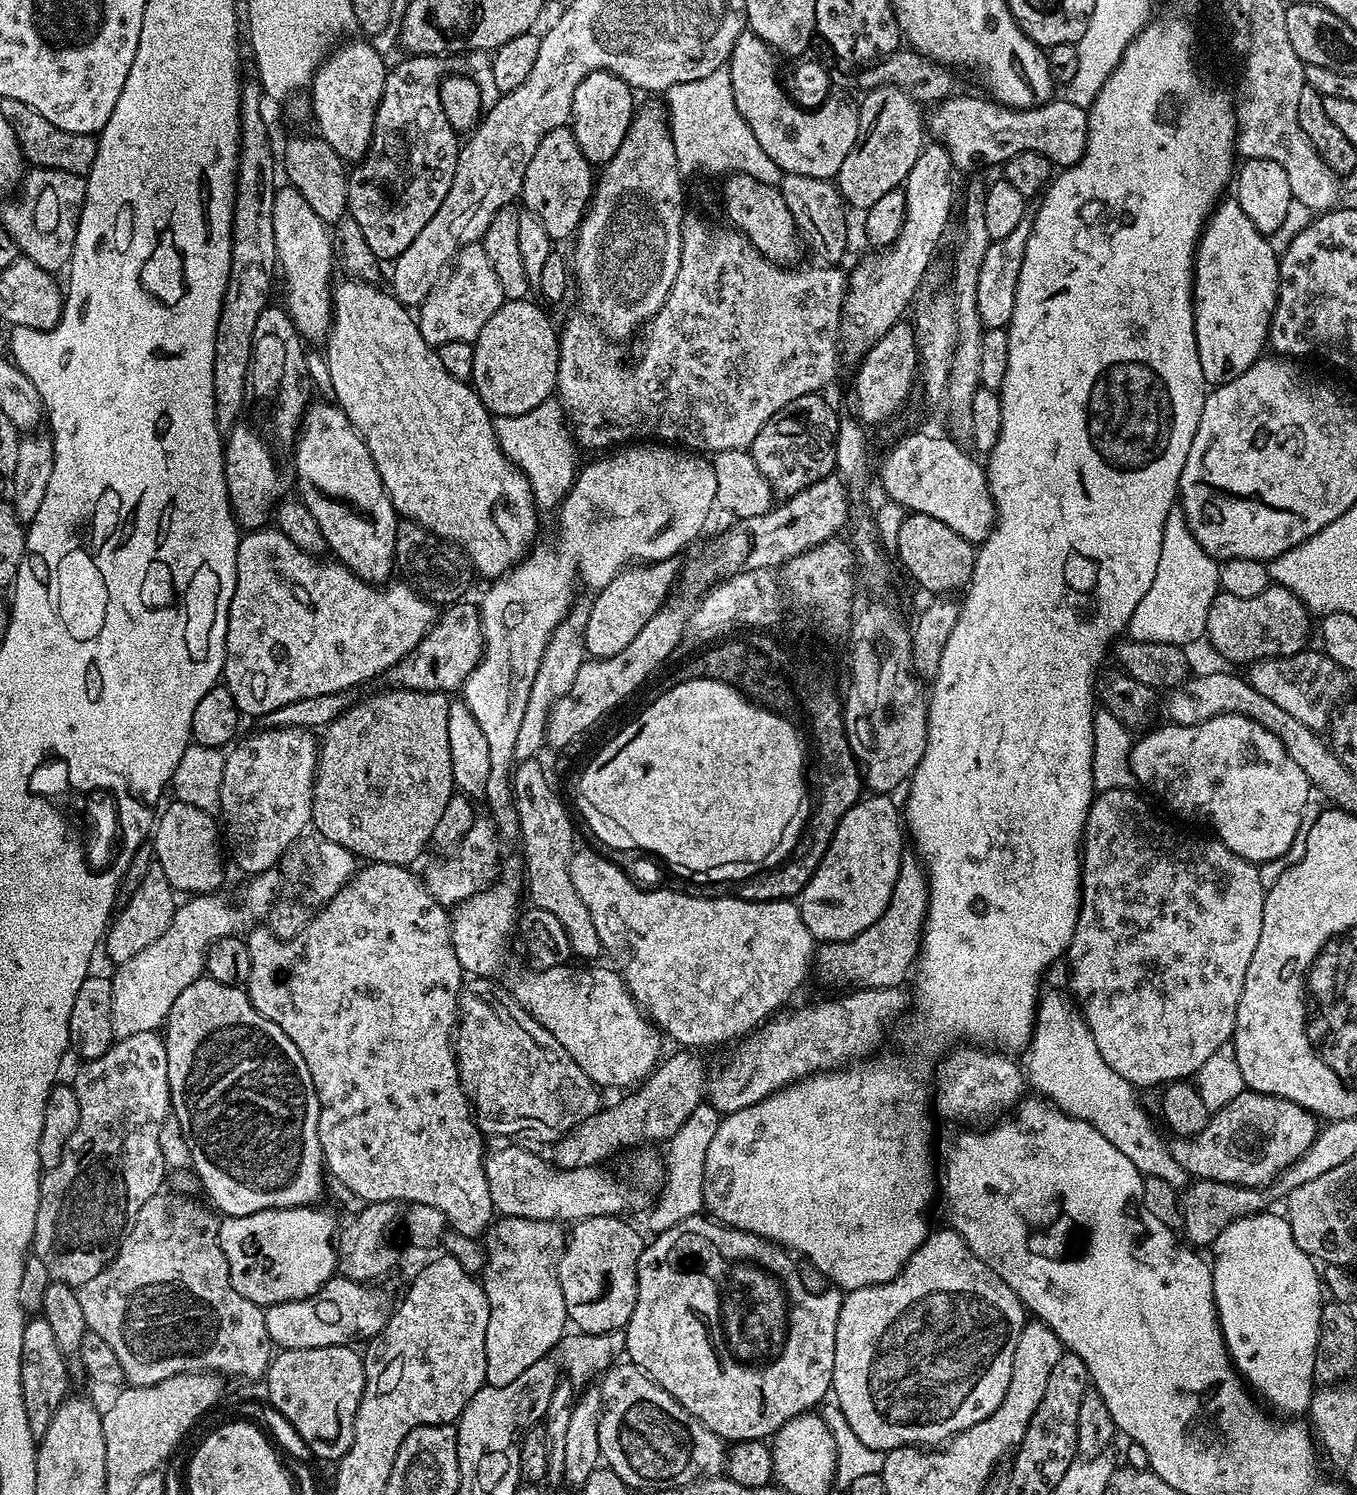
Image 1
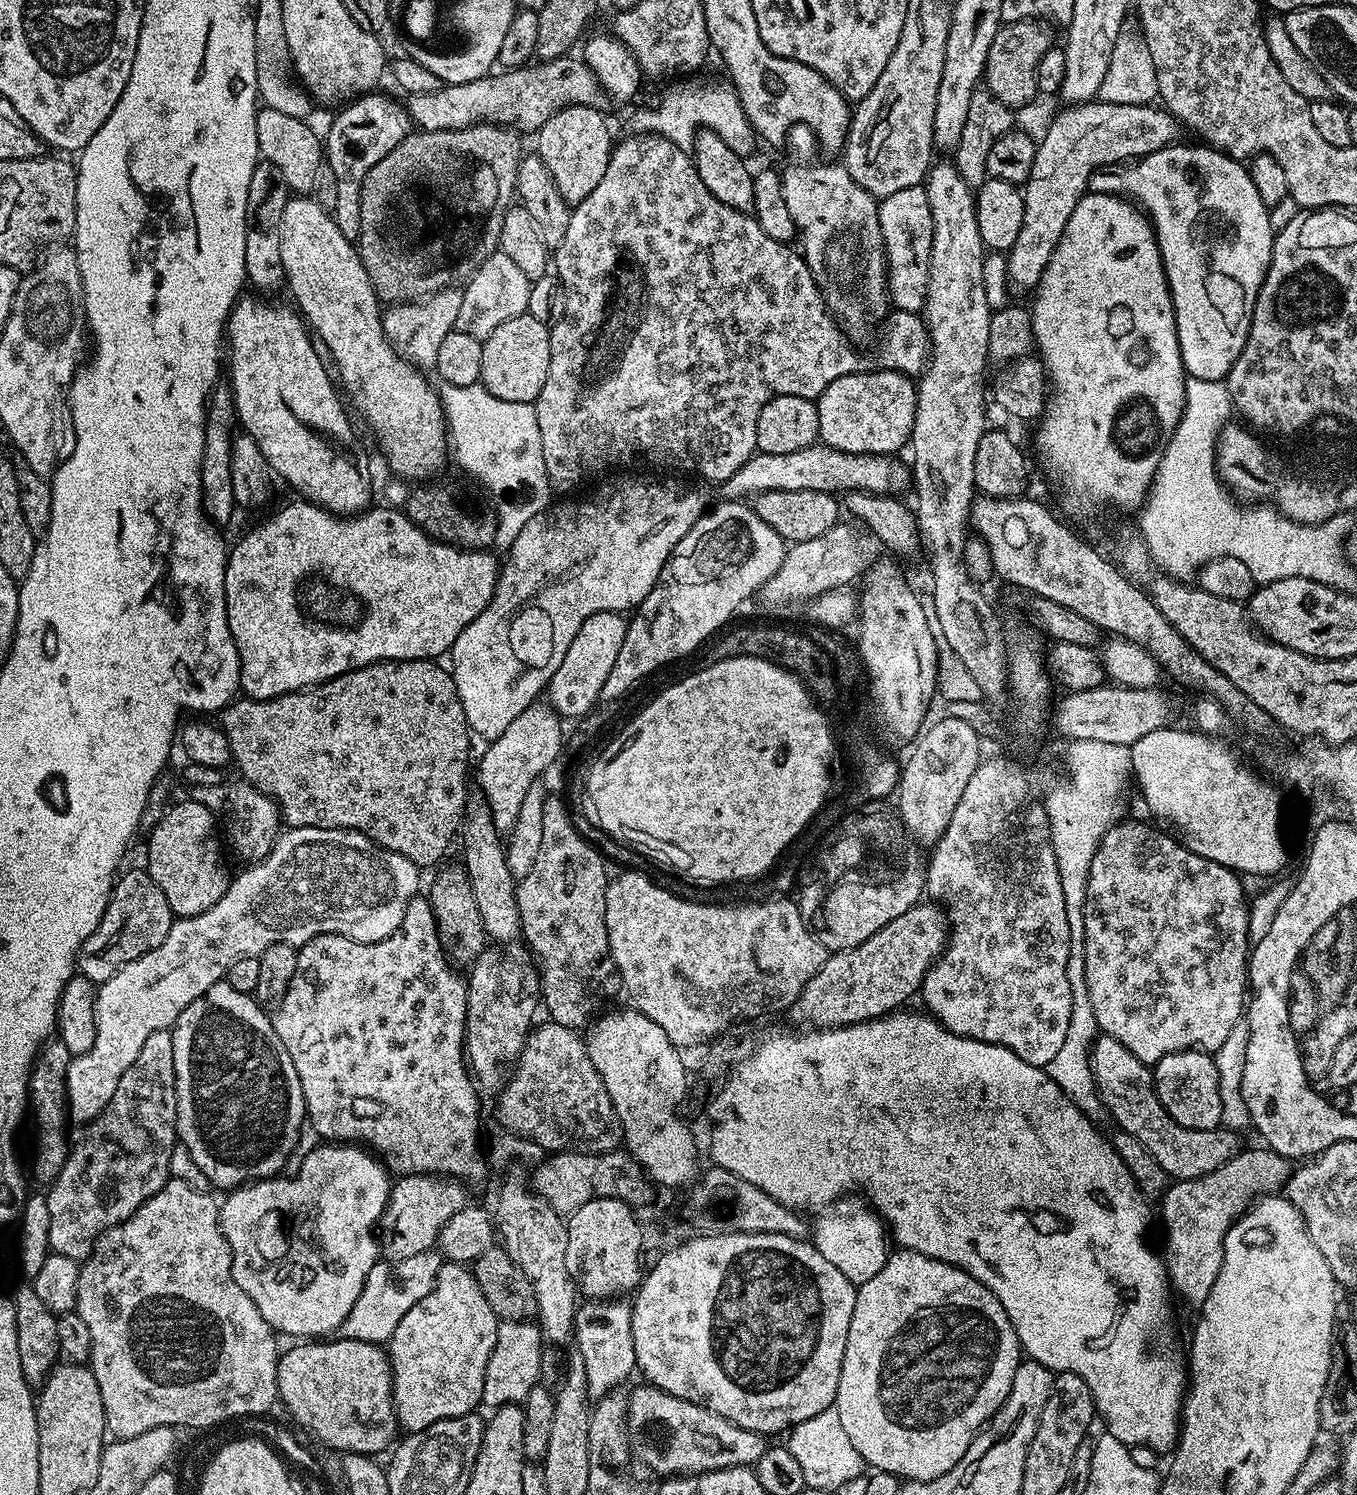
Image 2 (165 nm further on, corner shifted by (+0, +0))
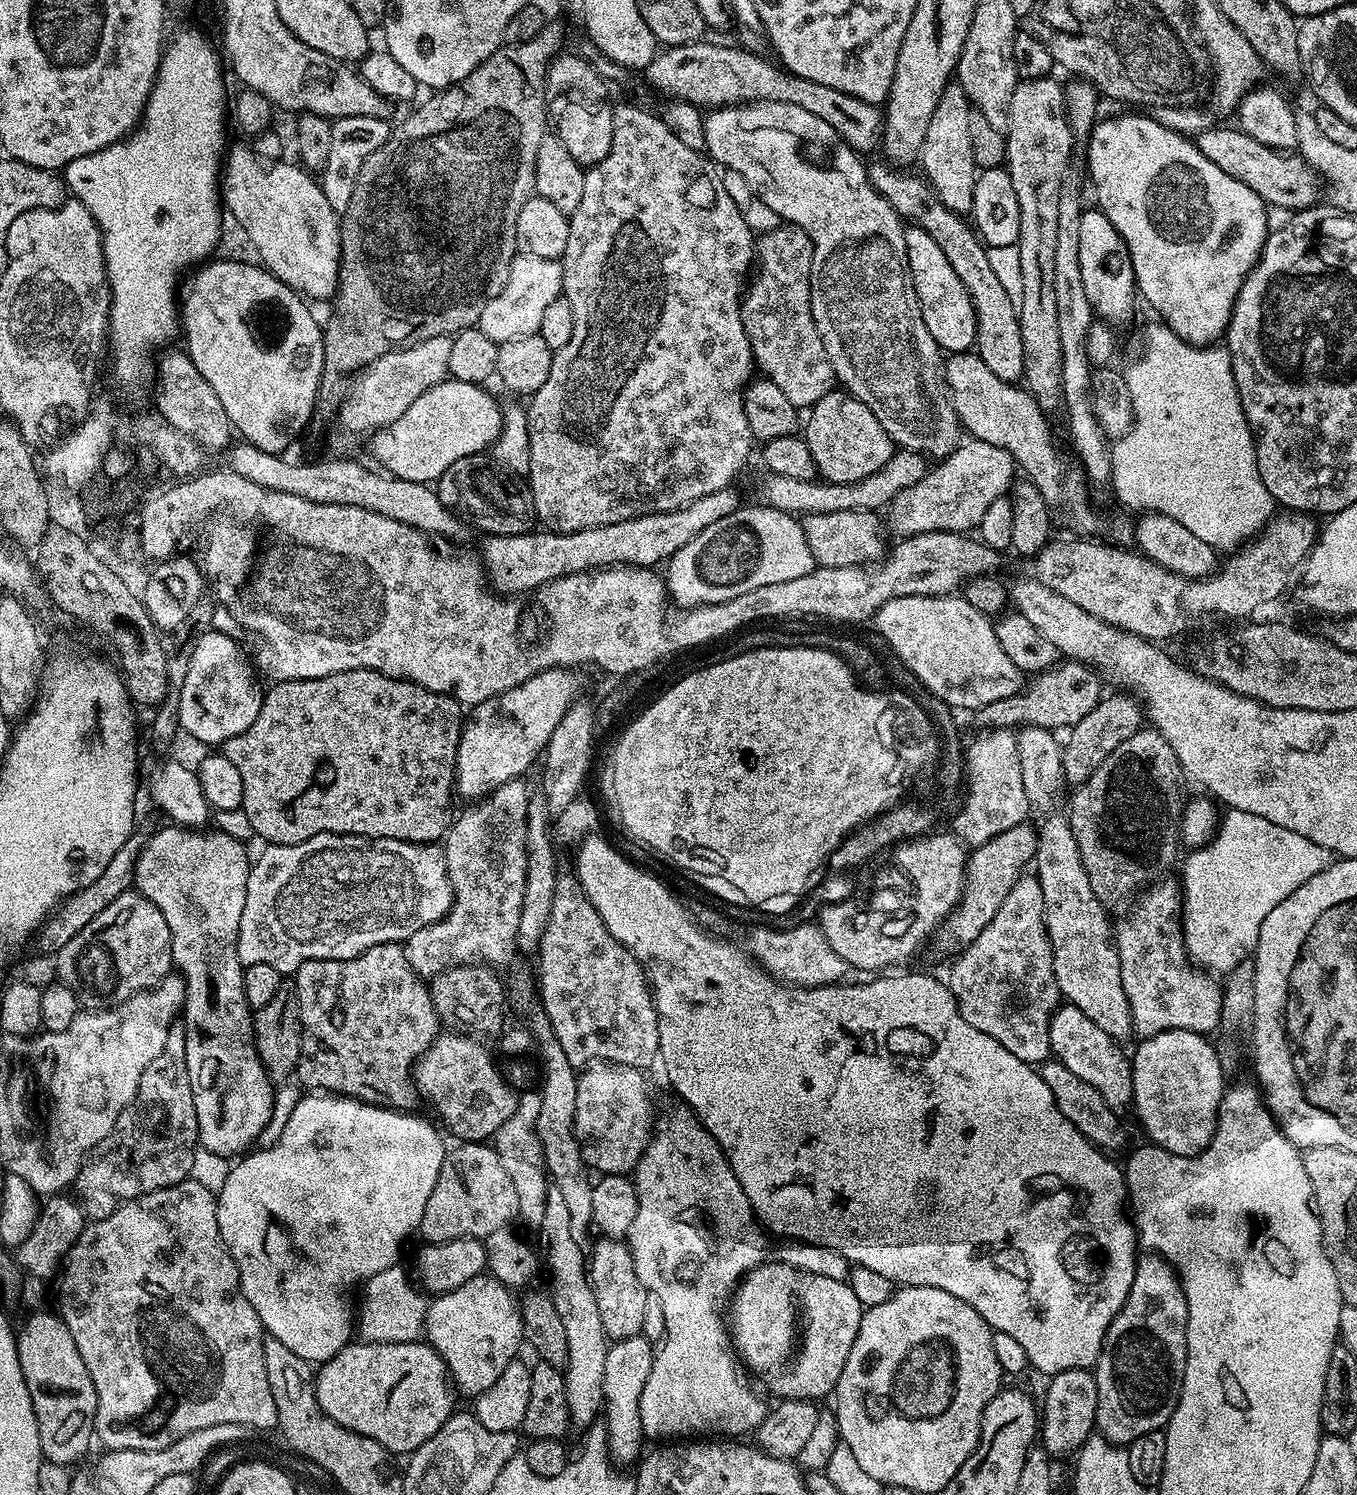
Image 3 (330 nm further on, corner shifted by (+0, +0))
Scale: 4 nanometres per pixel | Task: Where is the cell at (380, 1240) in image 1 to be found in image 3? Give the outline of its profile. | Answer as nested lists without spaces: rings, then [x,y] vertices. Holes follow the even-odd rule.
[[[460,1142],[455,1146],[453,1152],[451,1149],[445,1155],[418,1229],[429,1244],[450,1242],[463,1236],[483,1238],[494,1234],[494,1230],[509,1227],[511,1220],[519,1217],[517,1191],[494,1148],[484,1142]]]

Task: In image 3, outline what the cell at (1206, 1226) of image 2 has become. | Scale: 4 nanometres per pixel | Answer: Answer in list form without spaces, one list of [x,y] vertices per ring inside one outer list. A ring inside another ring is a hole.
[[[1159,1254],[1141,1255],[1135,1261],[1130,1294],[1122,1310],[1110,1322],[1104,1345],[1094,1365],[1098,1386],[1098,1410],[1095,1431],[1112,1444],[1127,1446],[1142,1434],[1159,1432],[1168,1426],[1169,1418],[1178,1406],[1182,1378],[1186,1370],[1186,1322],[1188,1302],[1180,1277],[1165,1257]]]

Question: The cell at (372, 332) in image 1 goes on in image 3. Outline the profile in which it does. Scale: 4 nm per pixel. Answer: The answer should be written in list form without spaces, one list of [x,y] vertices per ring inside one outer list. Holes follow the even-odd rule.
[[[229,147],[226,152],[226,159],[222,164],[222,204],[225,209],[232,211],[234,219],[240,223],[242,231],[248,235],[248,240],[252,243],[252,248],[257,252],[259,263],[274,275],[286,286],[290,286],[296,292],[300,293],[301,297],[312,300],[328,300],[331,301],[336,295],[337,288],[340,287],[340,222],[338,213],[330,208],[330,204],[326,202],[326,195],[323,194],[321,185],[303,167],[297,166],[295,163],[284,164],[285,162],[272,162],[265,166],[261,158],[256,156],[251,147],[244,148]]]

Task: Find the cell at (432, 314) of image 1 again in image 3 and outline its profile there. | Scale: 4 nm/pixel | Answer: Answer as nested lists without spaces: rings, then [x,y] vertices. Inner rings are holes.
[[[521,251],[512,260],[510,278],[506,278],[506,286],[502,292],[486,302],[486,310],[482,310],[479,327],[486,338],[496,344],[506,342],[510,338],[535,336],[542,326],[542,313],[546,306],[554,302],[564,290],[564,269],[560,260],[538,258],[534,254]]]

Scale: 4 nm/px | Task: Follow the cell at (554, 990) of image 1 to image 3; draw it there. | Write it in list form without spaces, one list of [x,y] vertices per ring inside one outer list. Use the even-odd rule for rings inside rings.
[[[679,1107],[661,1124],[659,1121],[655,1125],[648,1147],[635,1166],[638,1210],[626,1237],[642,1286],[660,1304],[664,1340],[664,1345],[655,1349],[654,1366],[642,1389],[642,1430],[645,1437],[660,1440],[656,1442],[669,1438],[704,1438],[707,1432],[717,1432],[720,1438],[740,1438],[743,1432],[755,1431],[768,1415],[770,1404],[752,1389],[753,1381],[732,1347],[726,1301],[746,1273],[769,1259],[769,1237],[754,1219],[750,1202],[730,1166],[728,1155],[704,1129],[691,1108]]]

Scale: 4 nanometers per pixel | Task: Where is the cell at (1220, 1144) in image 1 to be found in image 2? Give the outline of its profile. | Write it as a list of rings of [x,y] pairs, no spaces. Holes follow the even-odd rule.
[[[1100,1034],[1092,1041],[1091,1061],[1097,1094],[1103,1104],[1103,1111],[1116,1119],[1115,1127],[1130,1134],[1154,1154],[1158,1166],[1173,1181],[1194,1179],[1216,1171],[1242,1148],[1241,1137],[1221,1126],[1210,1130],[1183,1128],[1162,1106],[1156,1093],[1154,1072],[1142,1063],[1122,1042]]]

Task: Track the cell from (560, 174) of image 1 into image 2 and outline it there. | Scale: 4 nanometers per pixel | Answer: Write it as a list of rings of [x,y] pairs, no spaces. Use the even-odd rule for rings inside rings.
[[[572,104],[569,108],[558,110],[538,130],[540,148],[538,155],[546,162],[546,170],[550,170],[550,178],[554,178],[554,186],[558,186],[558,194],[569,206],[575,206],[602,182],[602,174],[606,174],[606,166],[612,157],[614,139],[608,133],[608,124],[604,121],[605,113],[599,108]]]

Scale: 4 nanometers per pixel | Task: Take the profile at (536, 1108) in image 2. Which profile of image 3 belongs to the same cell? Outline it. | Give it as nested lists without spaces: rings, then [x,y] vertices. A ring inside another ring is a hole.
[[[593,1062],[579,1073],[576,1082],[576,1137],[589,1169],[597,1168],[597,1173],[609,1176],[631,1173],[648,1147],[654,1119],[644,1075],[639,1068],[607,1062]]]

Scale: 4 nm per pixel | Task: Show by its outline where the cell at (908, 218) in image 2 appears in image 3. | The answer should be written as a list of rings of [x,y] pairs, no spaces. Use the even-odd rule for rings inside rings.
[[[905,227],[904,237],[910,274],[914,290],[920,299],[926,330],[930,330],[934,342],[945,353],[969,351],[976,342],[976,311],[972,305],[971,294],[966,290],[966,286],[962,286],[962,278],[954,274],[954,266],[950,266],[946,254],[942,254],[942,246],[938,246],[938,242],[934,242],[934,238],[930,238],[924,228]]]

